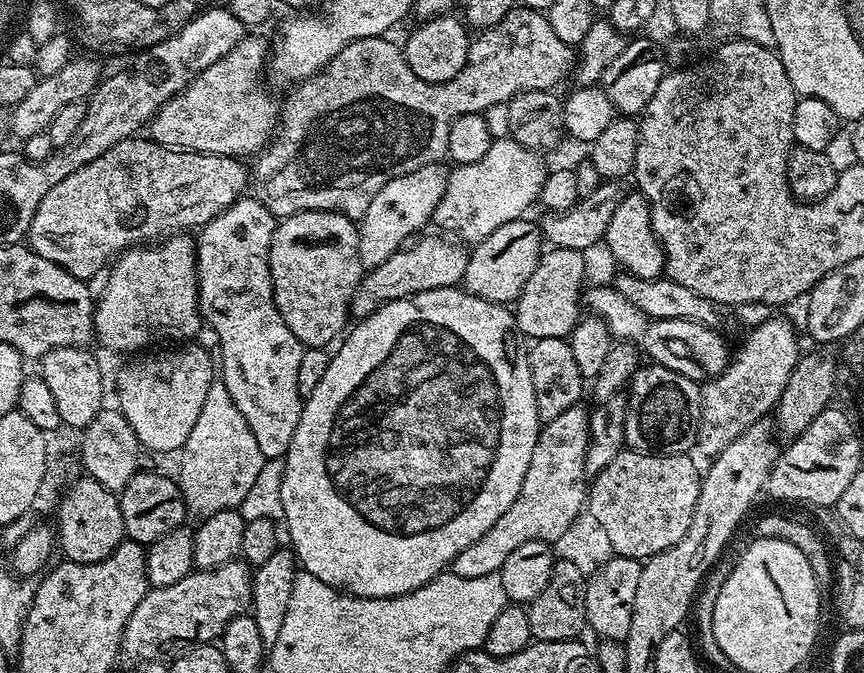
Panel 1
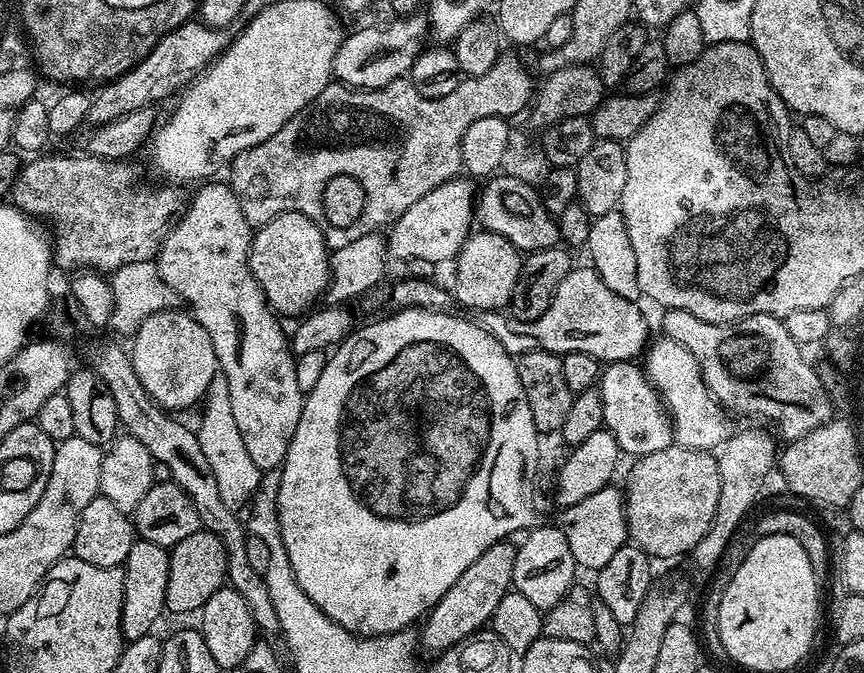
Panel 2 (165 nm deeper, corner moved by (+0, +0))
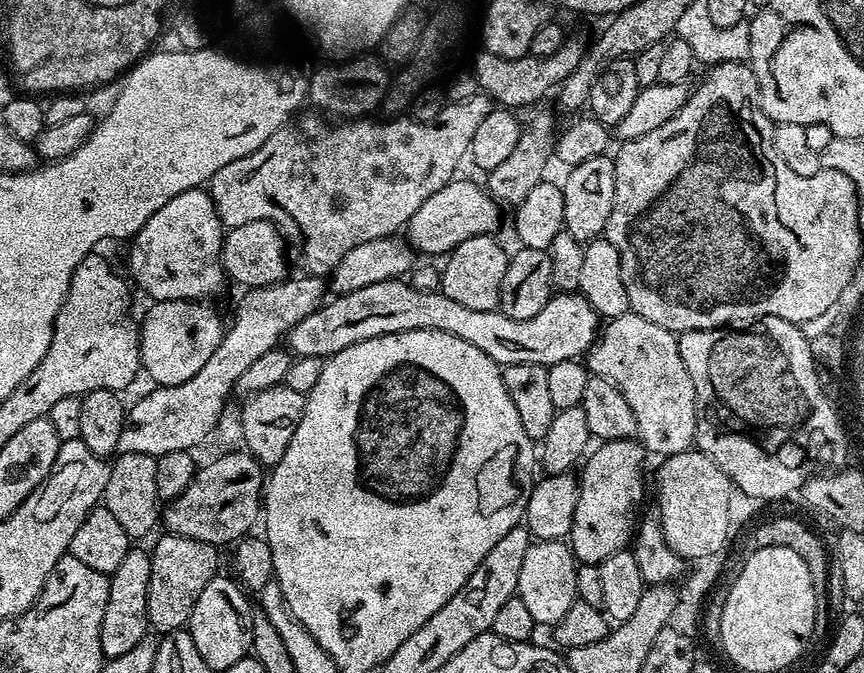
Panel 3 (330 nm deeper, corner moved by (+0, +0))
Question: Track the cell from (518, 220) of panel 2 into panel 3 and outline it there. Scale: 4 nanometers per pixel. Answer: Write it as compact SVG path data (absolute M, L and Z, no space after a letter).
M454 178L442 190L430 194L418 210L410 217L406 225L406 240L417 253L425 252L425 257L443 257L452 249L466 242L466 238L490 236L500 224L501 205L493 199L491 193L472 180Z

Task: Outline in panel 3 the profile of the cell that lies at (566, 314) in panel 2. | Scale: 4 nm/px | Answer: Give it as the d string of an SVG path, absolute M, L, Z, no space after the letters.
M400 278L386 282L374 282L374 286L362 286L354 292L345 292L320 305L314 314L306 314L298 326L288 331L286 348L293 357L319 356L330 358L346 346L366 342L366 338L378 338L386 334L399 334L410 330L442 330L478 346L491 360L503 366L530 362L545 366L563 360L583 357L598 339L601 317L597 316L590 302L576 292L554 294L534 314L534 318L511 320L504 312L469 310L462 302L446 298L439 290L418 290L412 283Z

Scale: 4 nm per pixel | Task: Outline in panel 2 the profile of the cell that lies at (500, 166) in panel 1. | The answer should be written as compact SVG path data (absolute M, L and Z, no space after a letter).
M468 178L447 180L442 186L430 190L430 194L422 194L410 210L403 212L391 225L387 233L388 251L397 261L406 258L426 258L433 266L440 266L443 260L455 261L460 247L468 241L474 225L474 205L478 200L477 185Z

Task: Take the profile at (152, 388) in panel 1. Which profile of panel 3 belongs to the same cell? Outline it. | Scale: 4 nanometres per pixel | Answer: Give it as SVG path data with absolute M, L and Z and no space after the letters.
M161 300L153 303L152 309L145 314L144 320L139 325L140 329L140 363L143 371L153 381L153 385L172 387L184 383L188 378L193 378L198 370L209 361L219 342L224 337L226 324L220 321L220 316L212 308L207 308L207 303L198 300Z

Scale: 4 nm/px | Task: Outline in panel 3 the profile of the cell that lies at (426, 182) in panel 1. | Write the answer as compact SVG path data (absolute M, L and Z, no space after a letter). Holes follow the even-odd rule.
M308 275L312 276L300 276L297 280L285 278L277 284L247 289L236 308L233 324L227 327L223 339L202 369L184 383L153 387L152 392L129 407L122 430L124 440L120 442L117 453L146 453L158 457L164 453L193 451L202 445L215 430L243 371L277 347L287 337L288 331L306 318L306 314L314 314L314 310L325 303L325 281L323 284L316 277L319 275ZM131 438L134 438L134 444L126 441Z

